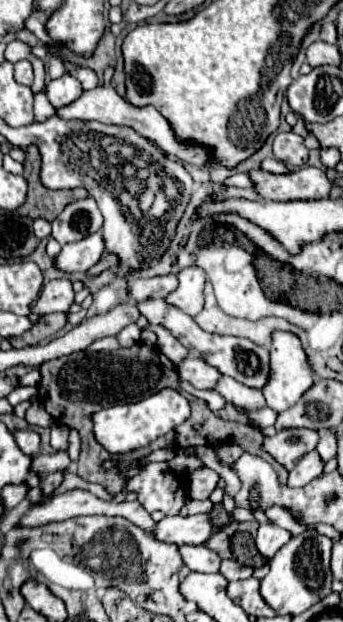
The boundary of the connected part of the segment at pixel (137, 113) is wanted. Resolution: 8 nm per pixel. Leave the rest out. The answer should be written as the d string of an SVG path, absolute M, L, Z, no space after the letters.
M100 86L100 88L94 88L94 90L82 92L82 96L80 96L76 102L72 102L72 104L66 106L66 108L60 108L60 110L58 110L58 116L64 118L64 120L98 120L98 122L102 122L102 124L130 126L130 128L134 128L138 134L142 134L142 136L150 138L152 142L156 142L156 146L160 146L166 154L176 156L178 160L188 162L188 164L192 164L192 166L196 166L196 168L210 168L212 162L214 162L212 150L210 150L208 146L202 146L202 144L198 144L198 142L182 142L182 140L174 134L170 122L168 122L156 108L152 108L152 106L144 106L144 108L134 106L134 104L130 104L126 98L122 98L112 86L106 86L106 88Z

